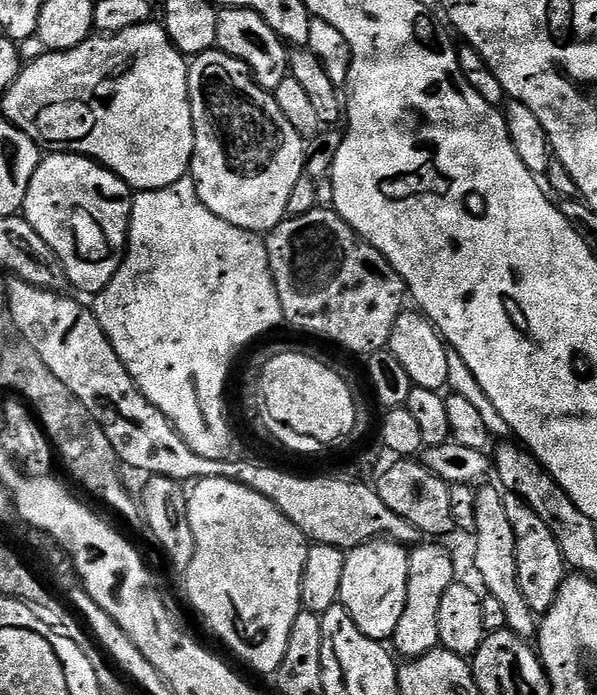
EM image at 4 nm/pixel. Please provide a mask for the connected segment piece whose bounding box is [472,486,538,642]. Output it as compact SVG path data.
M480 486L475 489L476 501L474 502L474 539L476 539L476 549L472 552L472 564L476 567L476 572L480 575L480 580L484 583L483 591L487 595L492 596L502 606L502 610L506 613L506 622L508 623L507 631L513 632L515 636L521 636L523 640L529 642L535 641L538 636L538 616L530 610L529 604L526 602L526 598L522 594L520 589L520 583L518 582L518 562L516 561L516 539L514 538L514 530L510 526L510 518L506 515L506 506L504 505L505 493L501 491L499 487L493 486L493 488L484 488L488 486Z

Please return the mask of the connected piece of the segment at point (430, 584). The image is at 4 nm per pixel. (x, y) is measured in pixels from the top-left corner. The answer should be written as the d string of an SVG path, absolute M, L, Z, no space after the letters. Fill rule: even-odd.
M421 542L408 554L408 581L406 582L406 610L398 618L398 626L390 641L391 647L404 655L404 658L415 658L433 652L440 643L438 638L438 606L442 594L457 579L456 564L452 556L440 542Z

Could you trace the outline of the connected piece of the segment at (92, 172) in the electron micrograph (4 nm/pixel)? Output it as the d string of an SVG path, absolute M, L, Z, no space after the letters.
M52 152L41 159L38 170L34 170L34 178L30 178L22 215L30 222L30 226L34 226L38 238L42 238L42 242L54 250L58 262L64 267L68 284L80 292L95 294L108 285L124 261L133 195L133 189L129 188L125 180L95 160L77 156L74 152Z

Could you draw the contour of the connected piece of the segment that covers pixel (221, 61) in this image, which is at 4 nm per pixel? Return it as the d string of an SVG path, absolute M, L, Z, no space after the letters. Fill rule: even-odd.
M211 48L191 57L188 65L188 97L194 122L194 154L190 179L198 190L198 198L218 218L230 222L247 232L267 234L288 216L288 203L294 186L304 176L306 140L286 122L278 110L275 95L259 88L249 72L246 62L238 62L219 48Z

